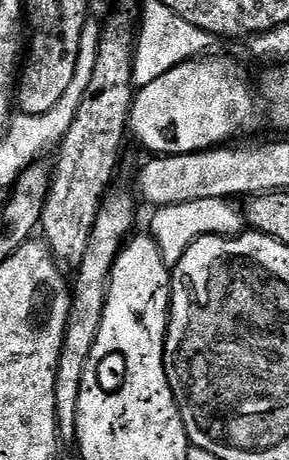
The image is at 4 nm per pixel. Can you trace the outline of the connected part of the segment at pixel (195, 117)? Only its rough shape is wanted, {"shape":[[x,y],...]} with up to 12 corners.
{"shape":[[200,57],[138,88],[130,134],[192,155],[259,123],[235,63]]}

